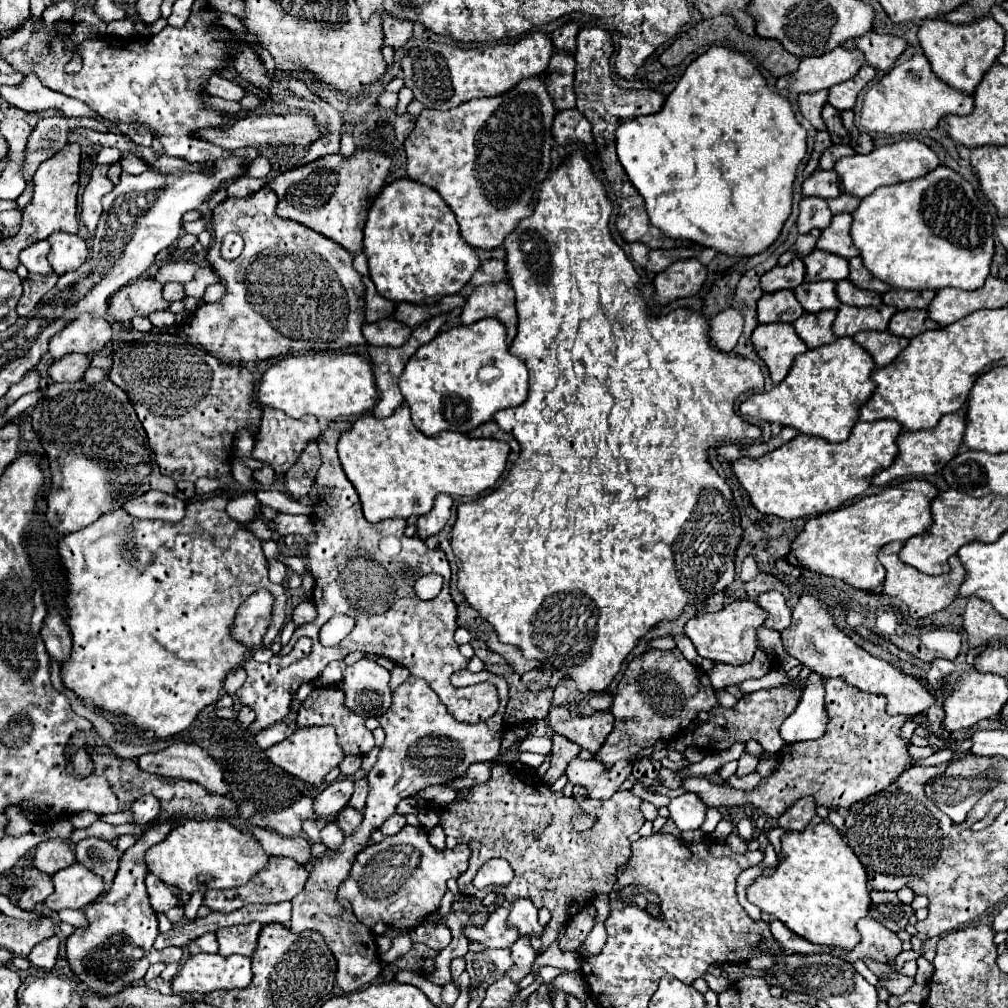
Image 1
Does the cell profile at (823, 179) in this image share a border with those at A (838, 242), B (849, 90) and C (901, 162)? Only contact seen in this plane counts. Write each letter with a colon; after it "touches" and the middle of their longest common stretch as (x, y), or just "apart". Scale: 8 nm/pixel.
A: apart
B: apart
C: touches (838, 179)

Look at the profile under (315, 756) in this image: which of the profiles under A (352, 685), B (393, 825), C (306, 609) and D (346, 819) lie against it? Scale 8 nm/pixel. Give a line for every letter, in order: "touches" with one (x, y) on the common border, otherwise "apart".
A: apart
B: apart
C: apart
D: apart

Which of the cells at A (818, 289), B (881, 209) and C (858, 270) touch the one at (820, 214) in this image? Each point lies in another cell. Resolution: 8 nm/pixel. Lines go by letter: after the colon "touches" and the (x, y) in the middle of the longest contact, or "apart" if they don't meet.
A: apart
B: apart
C: apart

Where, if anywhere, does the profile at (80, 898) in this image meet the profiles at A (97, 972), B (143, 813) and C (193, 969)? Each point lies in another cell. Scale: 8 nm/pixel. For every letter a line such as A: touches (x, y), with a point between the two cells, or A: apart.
A: touches (92, 902)
B: apart
C: apart

